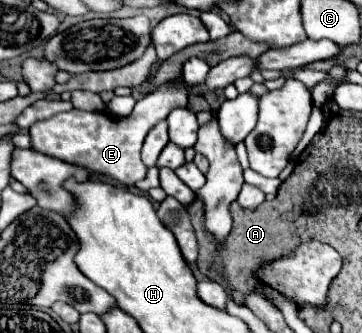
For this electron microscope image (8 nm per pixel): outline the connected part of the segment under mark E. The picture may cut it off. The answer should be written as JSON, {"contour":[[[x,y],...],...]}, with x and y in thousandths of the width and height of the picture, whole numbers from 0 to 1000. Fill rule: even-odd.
{"contour":[[[464,243],[442,255],[425,279],[398,285],[376,303],[354,351],[298,345],[287,333],[221,333],[199,327],[83,381],[88,447],[166,483],[188,483],[243,508],[254,526],[298,532],[343,562],[359,562],[403,532],[403,502],[387,477],[387,447],[409,393],[448,357],[464,351],[464,333],[519,315],[519,273],[492,243]]]}

